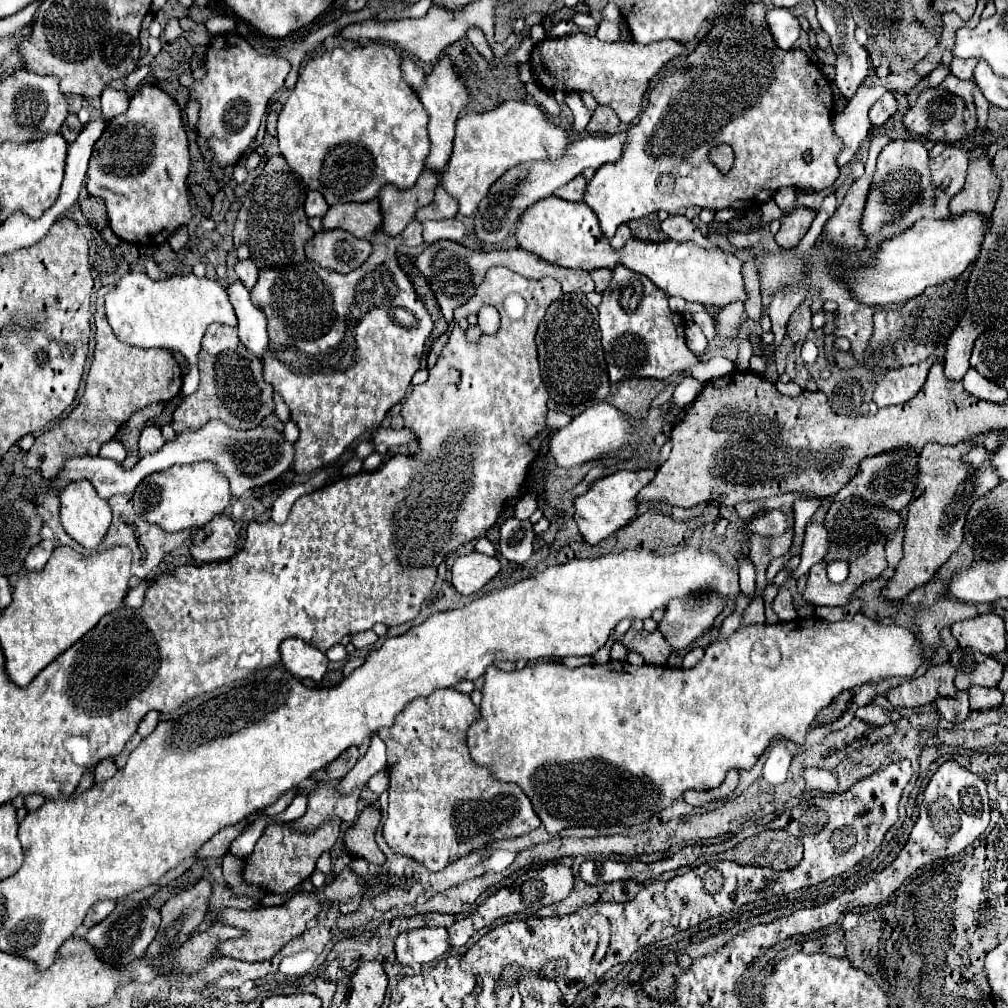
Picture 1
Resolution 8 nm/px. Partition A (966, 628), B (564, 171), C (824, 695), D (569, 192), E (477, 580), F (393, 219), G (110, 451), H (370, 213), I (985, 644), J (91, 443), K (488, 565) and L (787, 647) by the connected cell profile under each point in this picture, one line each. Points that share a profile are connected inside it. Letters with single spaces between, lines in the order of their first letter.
A I
B
C L
D
E K
F
G
H
J

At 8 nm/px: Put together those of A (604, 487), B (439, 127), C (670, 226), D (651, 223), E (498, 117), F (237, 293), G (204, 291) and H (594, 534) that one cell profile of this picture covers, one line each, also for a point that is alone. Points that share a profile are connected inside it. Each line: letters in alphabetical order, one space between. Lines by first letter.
A H
B
C
D
E
F
G

